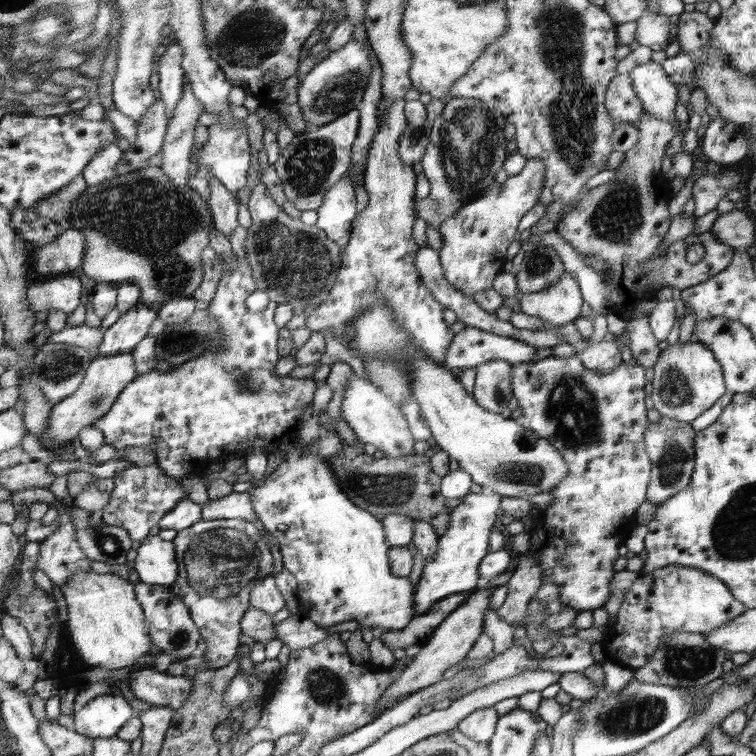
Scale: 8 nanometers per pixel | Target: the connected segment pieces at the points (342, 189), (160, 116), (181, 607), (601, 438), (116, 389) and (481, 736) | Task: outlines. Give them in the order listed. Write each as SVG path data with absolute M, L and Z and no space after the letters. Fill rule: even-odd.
M344 173L336 183L324 193L322 205L316 209L316 226L321 228L326 237L341 243L349 237L352 221L356 218L356 193L352 179Z
M158 98L158 102L154 102L150 110L138 120L136 141L130 145L130 149L122 153L115 175L142 171L147 166L146 160L156 156L162 149L168 124L166 106L162 98Z
M139 581L136 590L138 601L145 610L146 622L149 622L150 638L153 638L154 646L157 646L162 653L170 654L173 660L181 662L194 654L199 655L198 640L201 631L194 624L185 601L166 586Z
M574 355L566 359L553 356L543 358L542 360L538 360L538 362L534 362L534 364L530 364L529 362L512 364L512 371L511 386L513 396L516 397L520 408L522 408L520 423L542 438L549 439L561 452L562 458L566 460L566 464L570 468L570 473L562 478L562 481L558 482L558 485L550 491L550 494L554 496L550 505L540 509L539 521L530 531L530 545L523 554L526 558L534 560L540 566L542 581L548 580L548 582L552 582L552 584L556 584L560 588L561 602L570 606L570 608L574 608L574 610L593 611L597 608L603 608L610 598L610 580L616 574L616 570L612 566L614 566L615 560L618 560L618 548L626 540L628 532L634 530L634 526L636 526L636 520L634 520L636 508L646 500L646 488L648 488L648 482L652 480L653 476L653 460L650 458L645 444L648 418L646 418L646 404L644 404L644 396L646 396L646 390L644 390L646 376L644 376L644 372L647 370L644 370L642 365L630 366L630 364L622 362L617 368L602 374L601 372L595 372L586 368L581 358Z
M131 352L114 356L96 356L88 365L77 392L53 405L50 423L46 427L46 438L52 442L71 442L82 428L92 426L104 417L113 408L113 403L117 402L125 387L140 374L136 368Z
M494 707L480 708L462 719L457 730L477 744L488 745L495 734L498 719L499 716Z

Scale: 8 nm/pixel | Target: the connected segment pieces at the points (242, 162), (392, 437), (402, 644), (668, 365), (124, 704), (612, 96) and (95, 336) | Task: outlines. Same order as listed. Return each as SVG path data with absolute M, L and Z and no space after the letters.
M216 122L208 128L208 140L200 150L190 150L190 162L195 163L198 168L206 167L214 177L220 179L220 183L236 193L246 186L246 172L250 168L250 146L248 146L248 134L246 128L234 128Z
M356 375L351 379L342 398L342 419L348 422L362 444L374 444L380 455L402 458L414 454L414 443L417 440L412 437L400 406L368 380L362 380Z
M474 589L465 593L452 594L436 602L428 612L415 616L405 628L398 631L380 632L382 643L388 649L392 649L392 652L397 648L406 649L413 644L422 646L432 636L438 625L446 620L446 616L452 614L456 607L470 596L471 592L474 592Z
M696 340L668 345L658 355L658 361L652 368L654 376L651 382L651 406L662 417L692 422L702 413L714 406L728 391L725 387L724 368L714 357L709 346Z
M117 694L99 695L74 710L74 724L81 736L91 739L114 738L128 720L136 716L130 702Z
M618 74L606 89L606 110L614 124L634 123L644 112L642 102L632 86L630 74Z
M84 323L80 326L67 325L64 329L52 333L46 339L46 343L73 344L74 346L86 348L90 353L99 354L102 337L104 337L102 328L91 328Z

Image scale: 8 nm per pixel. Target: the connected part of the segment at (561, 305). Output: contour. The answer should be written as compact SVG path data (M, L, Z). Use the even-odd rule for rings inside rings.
M565 272L545 290L527 294L515 303L520 305L520 310L525 314L536 316L551 326L574 323L585 308L578 279L571 272Z

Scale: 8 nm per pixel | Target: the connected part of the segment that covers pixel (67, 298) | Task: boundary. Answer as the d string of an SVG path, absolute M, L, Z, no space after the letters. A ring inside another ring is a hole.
M74 274L59 275L58 277L41 278L45 282L31 285L26 290L29 310L34 313L48 310L60 310L71 315L78 306L82 305L84 289L79 278Z

